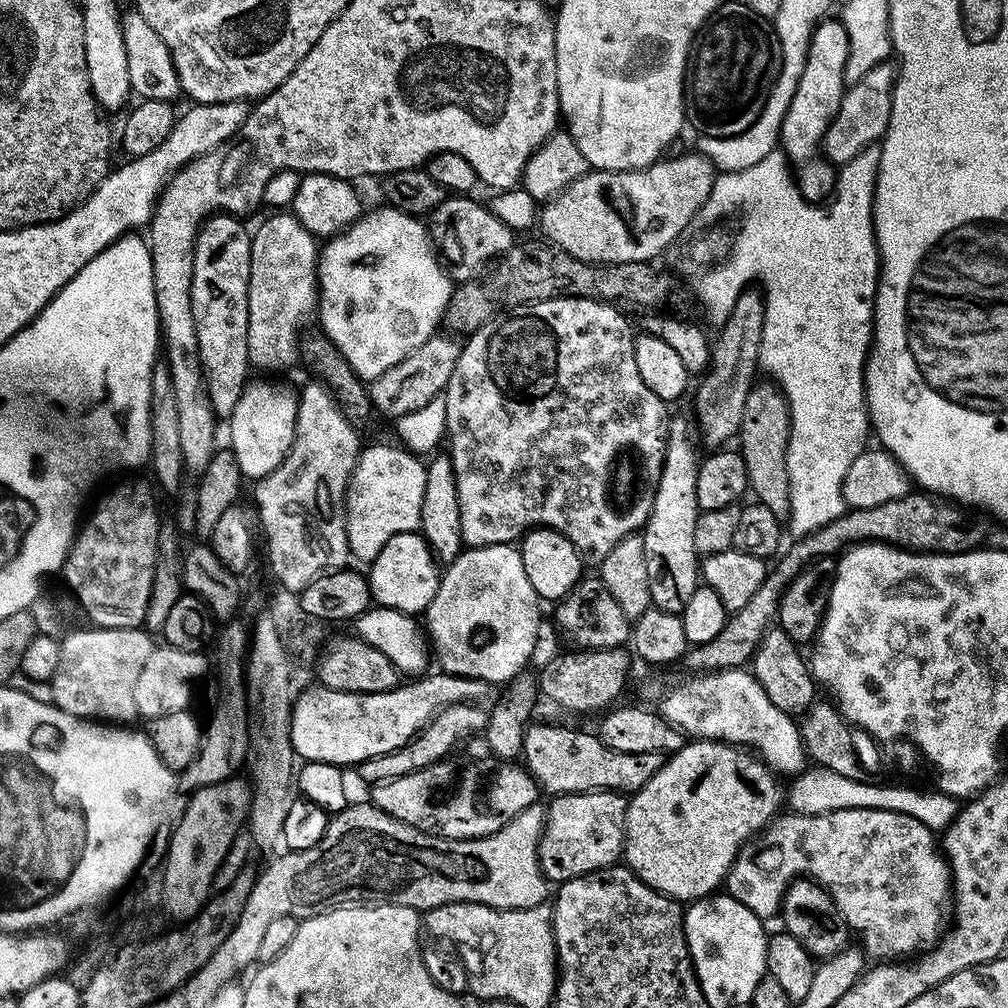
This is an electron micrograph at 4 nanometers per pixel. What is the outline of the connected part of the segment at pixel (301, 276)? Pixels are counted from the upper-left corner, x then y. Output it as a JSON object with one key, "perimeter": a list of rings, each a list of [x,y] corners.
{"perimeter":[[[276,212],[253,231],[250,290],[248,291],[247,356],[249,365],[262,370],[286,370],[301,359],[300,332],[319,307],[319,243],[290,212]]]}

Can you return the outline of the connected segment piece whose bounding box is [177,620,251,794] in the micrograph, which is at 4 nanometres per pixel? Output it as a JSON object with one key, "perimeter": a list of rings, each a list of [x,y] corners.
{"perimeter":[[[234,620],[221,629],[216,644],[218,650],[218,676],[220,692],[212,716],[205,723],[195,761],[177,775],[177,791],[191,794],[202,785],[217,784],[218,781],[231,779],[250,754],[250,705],[247,698],[246,666],[244,659],[250,646],[250,632],[244,625]]]}

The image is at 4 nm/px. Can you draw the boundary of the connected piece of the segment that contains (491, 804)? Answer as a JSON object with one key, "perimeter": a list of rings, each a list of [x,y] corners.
{"perimeter":[[[448,758],[438,764],[431,764],[428,768],[423,768],[417,772],[411,772],[406,774],[402,778],[394,778],[393,780],[385,780],[383,784],[371,785],[370,796],[371,803],[376,807],[381,808],[382,811],[390,814],[414,826],[415,828],[421,828],[423,832],[430,832],[438,836],[445,836],[448,840],[476,840],[479,836],[489,836],[494,834],[498,830],[502,830],[502,826],[506,826],[506,822],[510,822],[518,815],[522,810],[526,810],[531,804],[537,803],[541,799],[542,789],[539,784],[536,783],[535,778],[532,777],[532,773],[528,771],[527,767],[521,766],[516,762],[491,762],[487,764],[484,760],[456,760],[457,758]]]}

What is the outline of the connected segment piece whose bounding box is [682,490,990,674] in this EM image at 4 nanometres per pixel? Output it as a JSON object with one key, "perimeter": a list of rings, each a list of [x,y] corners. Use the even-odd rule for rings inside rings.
{"perimeter":[[[909,490],[902,498],[882,502],[882,506],[845,511],[834,522],[793,539],[793,544],[789,548],[787,545],[775,561],[777,564],[773,563],[769,567],[767,578],[762,586],[758,586],[758,591],[750,598],[750,602],[746,602],[742,610],[729,615],[728,625],[716,637],[710,638],[710,642],[689,647],[682,661],[683,667],[688,667],[687,671],[692,674],[744,668],[755,656],[769,628],[777,623],[776,615],[782,602],[782,594],[793,578],[813,560],[835,557],[849,546],[861,542],[895,544],[898,548],[907,548],[914,552],[971,552],[973,548],[979,548],[985,543],[990,532],[988,524],[990,525],[990,520],[987,515],[961,506],[947,496],[923,490]]]}

